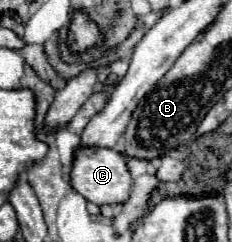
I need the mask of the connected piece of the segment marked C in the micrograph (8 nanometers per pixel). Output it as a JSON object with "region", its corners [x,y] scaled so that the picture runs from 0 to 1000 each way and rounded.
{"region":[[[332,607],[306,665],[297,748],[332,798],[349,798],[375,831],[409,847],[539,839],[556,822],[556,789],[573,756],[530,649],[504,624],[453,607]]]}

